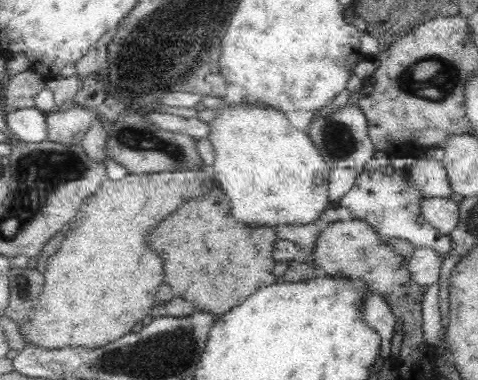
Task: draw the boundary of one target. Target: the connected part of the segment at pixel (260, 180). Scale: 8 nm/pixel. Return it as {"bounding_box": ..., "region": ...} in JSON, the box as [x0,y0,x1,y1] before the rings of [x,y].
{"bounding_box":[208,99,334,228],"region":[[[238,99],[230,107],[216,110],[216,118],[210,122],[208,139],[214,146],[212,164],[215,181],[220,192],[229,200],[233,218],[255,228],[277,226],[309,226],[320,223],[321,212],[334,203],[328,196],[331,168],[325,163],[319,149],[310,136],[299,131],[279,110],[245,103]]]}

